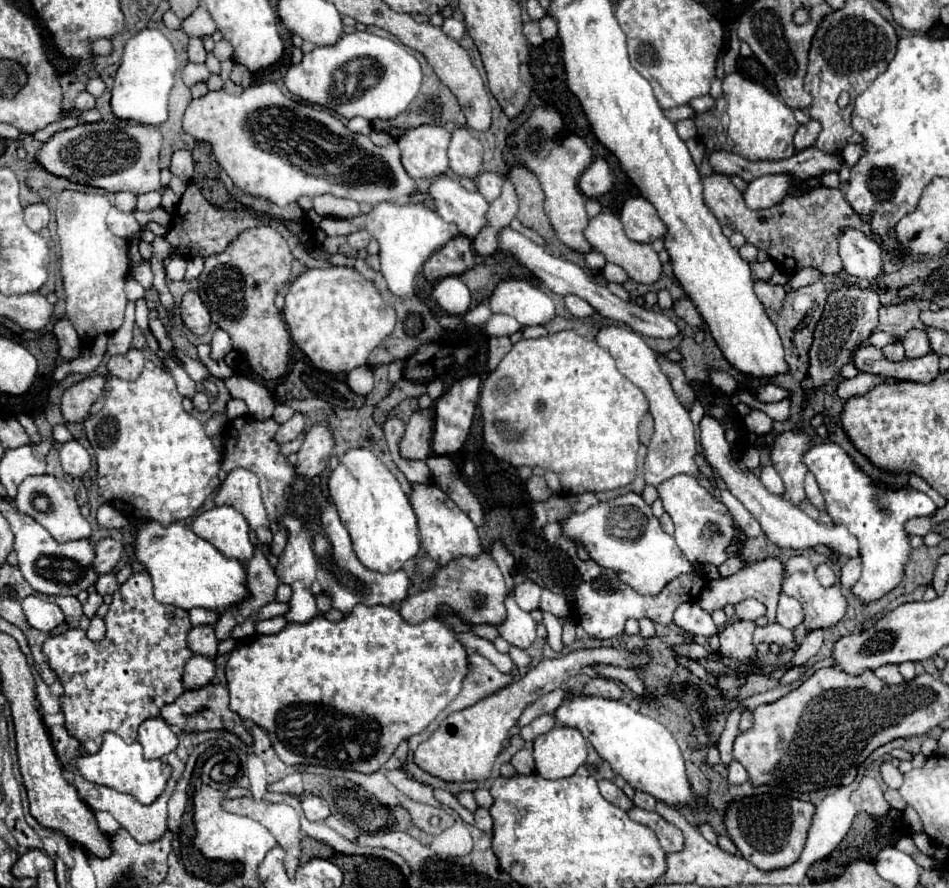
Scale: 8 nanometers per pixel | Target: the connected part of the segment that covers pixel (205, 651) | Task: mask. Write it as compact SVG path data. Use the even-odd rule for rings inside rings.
M209 624L193 626L189 636L187 636L187 646L195 654L201 654L201 656L207 656L207 658L215 658L217 644L219 642L217 642L217 638L213 634L213 626L209 626Z

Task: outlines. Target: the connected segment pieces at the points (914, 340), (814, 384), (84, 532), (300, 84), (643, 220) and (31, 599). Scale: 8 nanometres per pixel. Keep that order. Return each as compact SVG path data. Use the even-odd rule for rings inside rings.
M913 328L913 330L907 332L907 336L901 342L903 342L903 348L905 348L905 358L919 358L919 356L925 356L931 350L925 330Z
M839 288L829 294L825 310L821 320L817 322L815 334L813 334L813 344L809 350L809 368L807 368L807 378L801 382L801 388L807 390L819 390L823 388L829 380L833 380L841 368L853 360L855 350L867 340L875 326L877 326L877 310L881 302L875 290L861 290L861 288Z
M41 474L41 476L27 476L19 488L17 488L17 496L15 496L15 508L27 516L31 516L33 520L37 520L43 528L49 530L49 534L57 540L57 542L69 542L69 540L79 540L79 538L89 538L91 536L91 526L89 522L81 516L79 512L79 504L75 500L75 492L71 488L71 484L67 480L55 478L51 474ZM37 494L45 494L49 500L49 512L39 512L33 506L33 498Z
M368 26L365 31L343 34L335 46L319 46L313 52L303 54L303 60L289 68L285 74L285 86L299 98L321 104L339 116L353 118L361 116L367 120L375 118L395 118L407 110L411 100L417 96L423 83L423 66L419 64L422 54L409 49L394 35L379 27ZM359 58L373 58L375 68L357 84L353 94L347 92L345 80L349 78L347 64Z
M643 196L629 198L623 204L619 218L625 228L625 234L635 242L651 244L653 240L663 238L667 234L667 226L659 218L657 210Z
M38 593L29 595L23 600L23 610L29 624L43 632L53 630L63 622L63 612L59 610L59 606L55 606L53 602Z

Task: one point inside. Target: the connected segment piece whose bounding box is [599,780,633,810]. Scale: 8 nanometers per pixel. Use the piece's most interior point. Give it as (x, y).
(610, 792)

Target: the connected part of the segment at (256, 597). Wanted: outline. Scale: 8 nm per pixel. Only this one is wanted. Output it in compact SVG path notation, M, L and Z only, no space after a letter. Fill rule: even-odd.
M255 548L253 558L247 562L247 578L249 578L247 584L249 584L249 590L253 596L239 604L239 612L243 616L251 616L265 604L273 602L275 590L279 586L279 578L275 574L273 566L269 564L267 556L259 548Z

